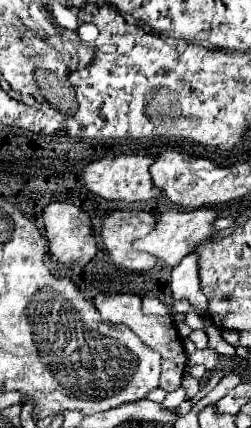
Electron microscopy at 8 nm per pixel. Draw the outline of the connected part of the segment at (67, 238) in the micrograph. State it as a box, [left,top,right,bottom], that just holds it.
[42,202,96,268]

